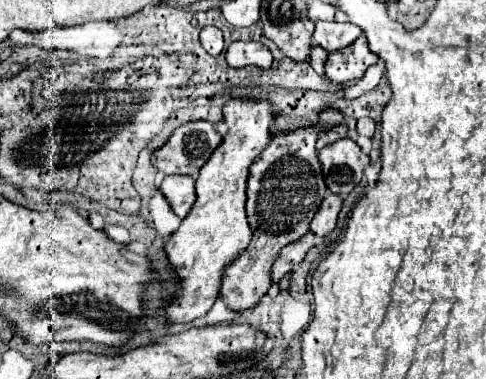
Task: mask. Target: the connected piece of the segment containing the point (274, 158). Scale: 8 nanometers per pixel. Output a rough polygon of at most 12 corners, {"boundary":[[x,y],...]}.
{"boundary":[[340,124],[278,132],[250,166],[252,242],[226,268],[230,310],[256,306],[284,244],[330,194],[316,140]]}

